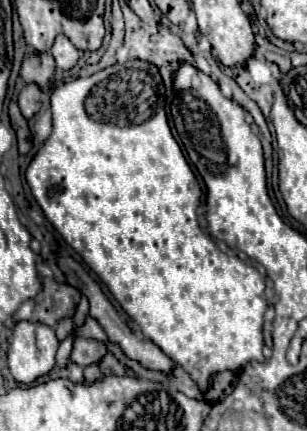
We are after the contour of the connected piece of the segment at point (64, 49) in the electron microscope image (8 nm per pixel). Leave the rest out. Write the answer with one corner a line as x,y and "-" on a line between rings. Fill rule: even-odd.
57,36
57,38
55,38
55,44
53,44
53,48
51,48
51,54
53,54
55,62
57,62
57,68
65,72
65,70
71,70
71,68
77,64
81,52
69,42
69,38

